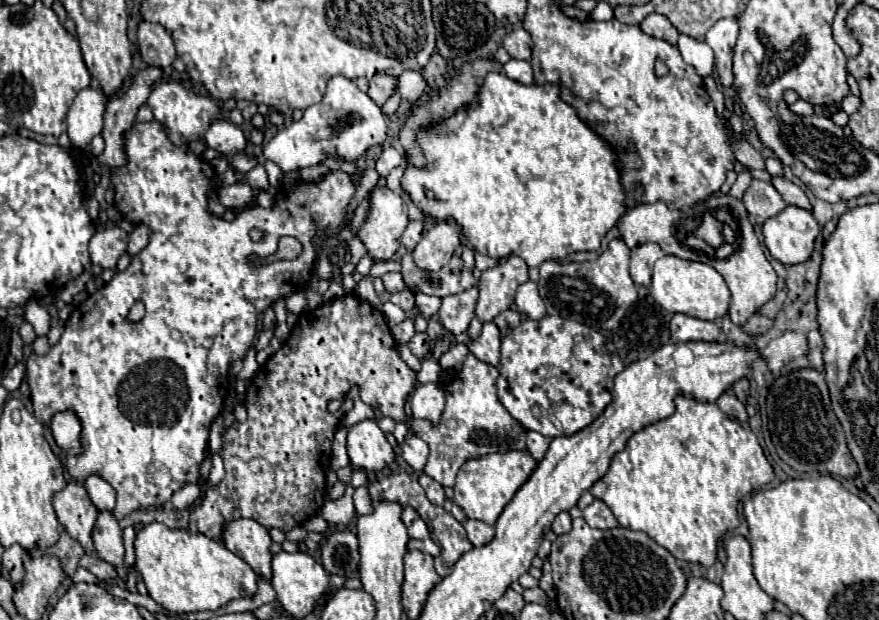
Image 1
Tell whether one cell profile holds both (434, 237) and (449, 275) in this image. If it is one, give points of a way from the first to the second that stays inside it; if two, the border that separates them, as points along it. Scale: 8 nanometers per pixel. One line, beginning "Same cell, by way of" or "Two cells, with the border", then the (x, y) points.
Two cells, with the border (411, 252), (416, 266), (430, 272), (441, 270), (445, 265), (448, 265), (448, 262), (450, 262), (454, 255)

